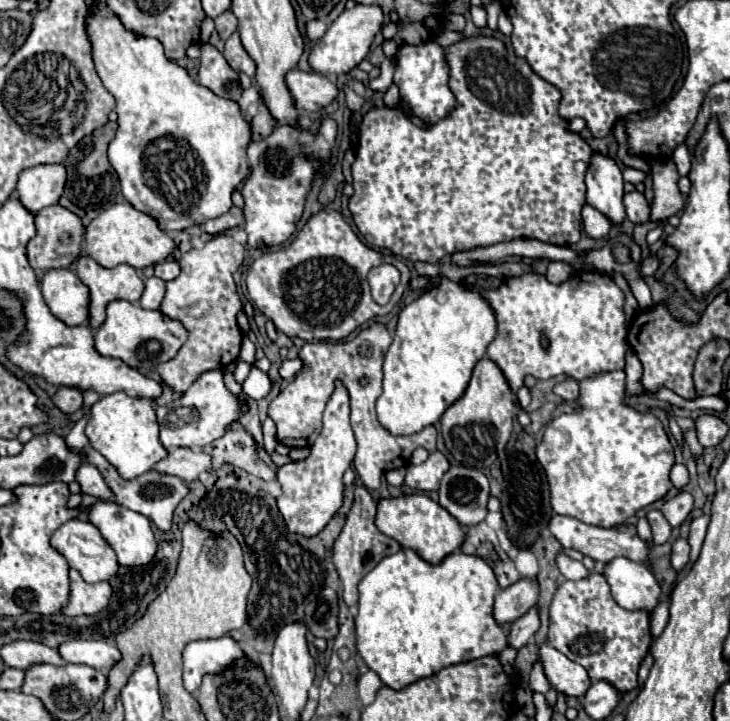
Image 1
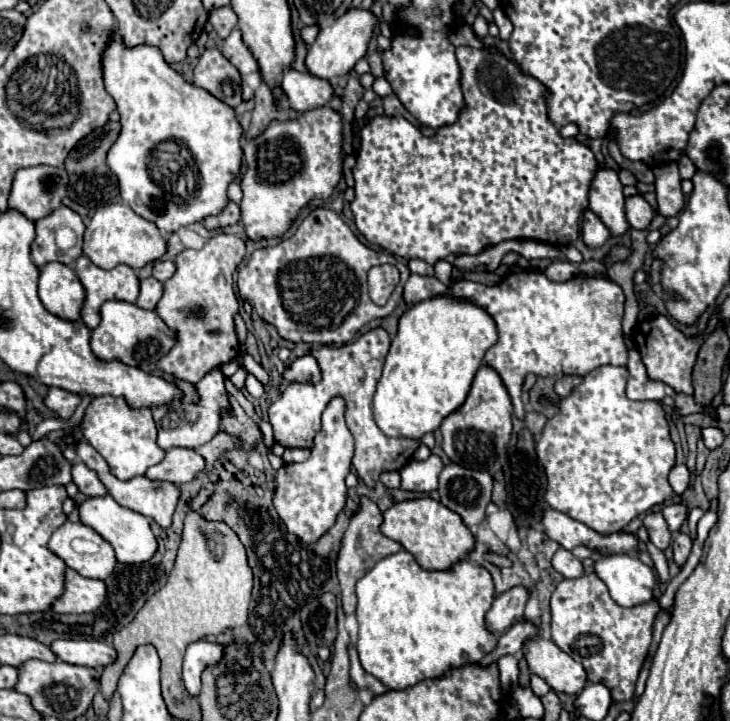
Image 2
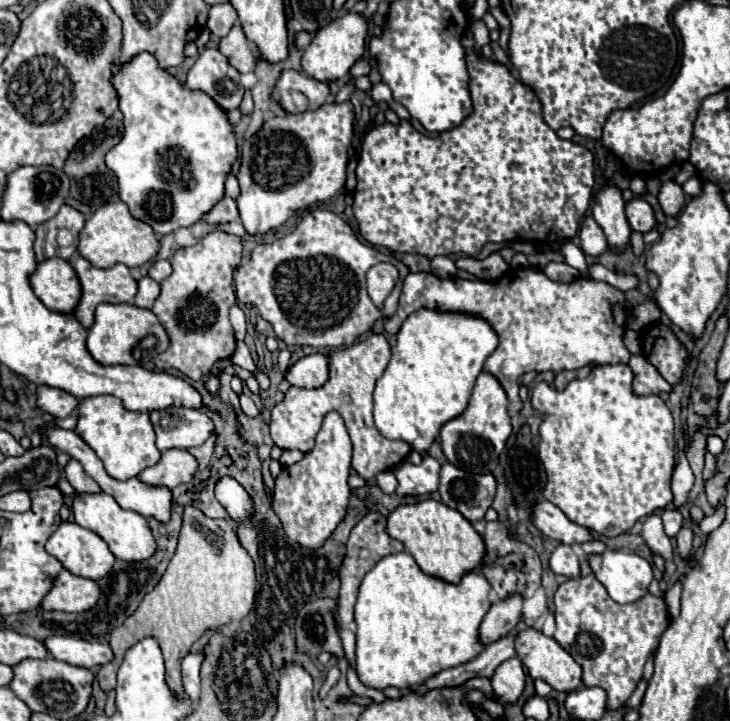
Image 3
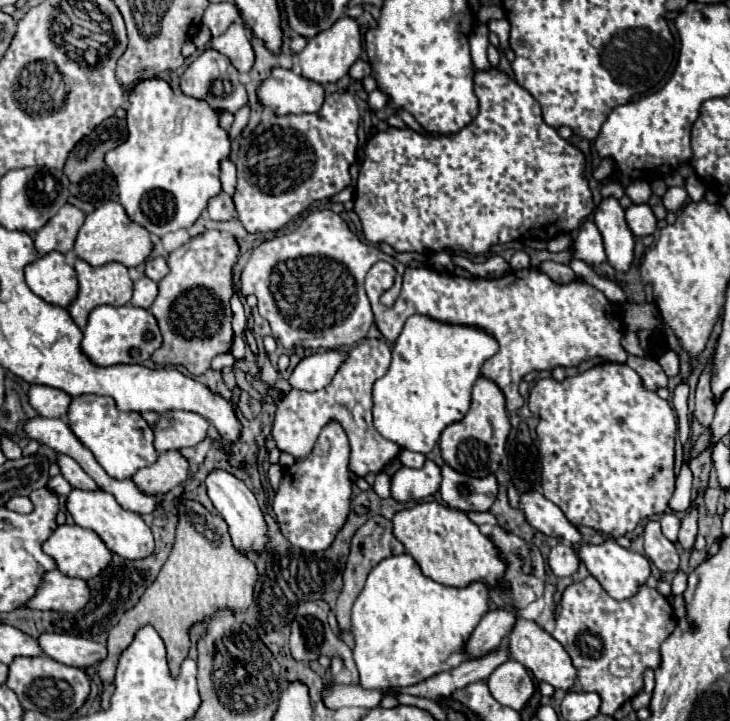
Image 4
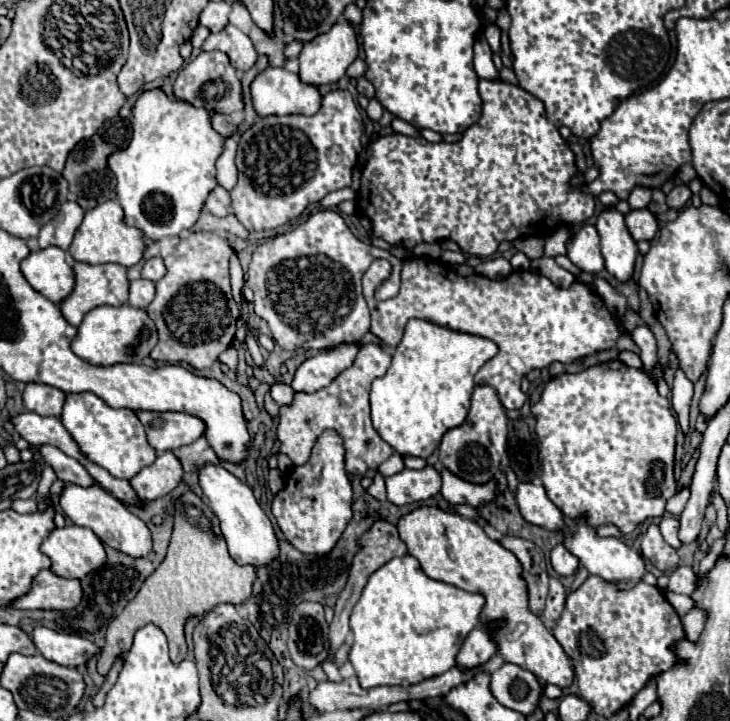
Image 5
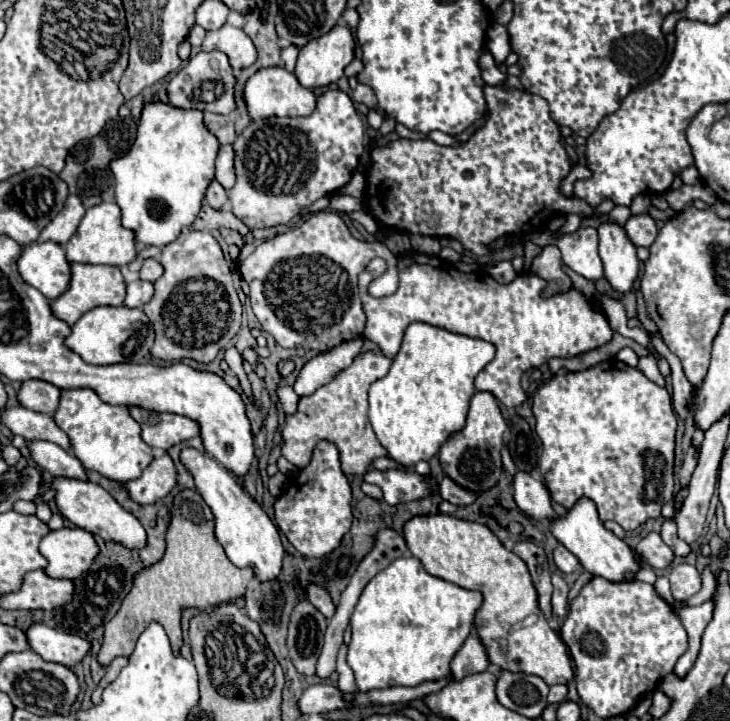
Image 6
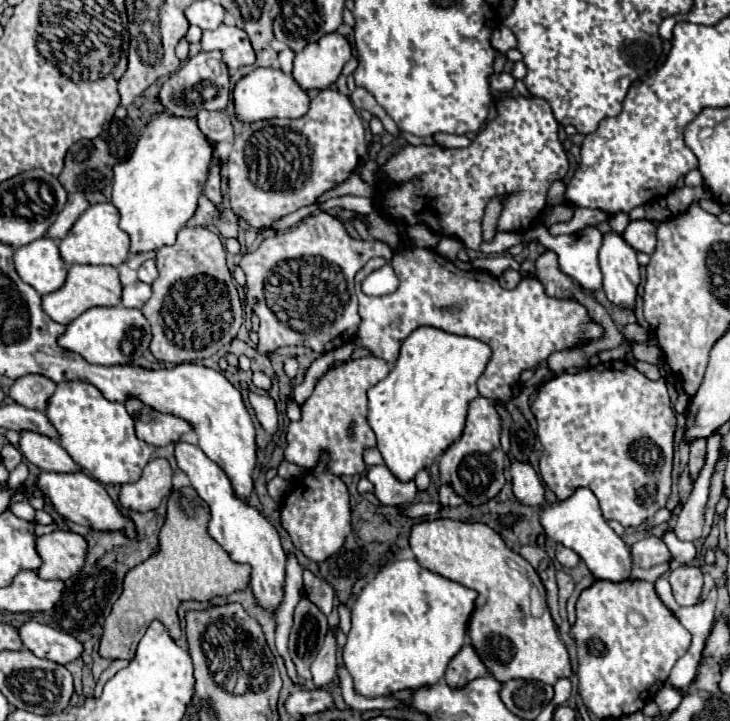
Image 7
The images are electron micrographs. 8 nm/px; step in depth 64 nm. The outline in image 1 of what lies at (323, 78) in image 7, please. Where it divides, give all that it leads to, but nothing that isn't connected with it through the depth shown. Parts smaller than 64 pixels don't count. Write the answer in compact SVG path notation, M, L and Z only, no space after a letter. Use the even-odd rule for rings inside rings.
M356 4L352 8L346 8L332 22L332 26L326 30L326 34L314 42L308 64L312 66L312 70L316 74L322 74L322 76L348 74L352 68L356 68L366 58L376 32L380 32L380 28L382 28L382 20L384 20L384 14L378 6Z

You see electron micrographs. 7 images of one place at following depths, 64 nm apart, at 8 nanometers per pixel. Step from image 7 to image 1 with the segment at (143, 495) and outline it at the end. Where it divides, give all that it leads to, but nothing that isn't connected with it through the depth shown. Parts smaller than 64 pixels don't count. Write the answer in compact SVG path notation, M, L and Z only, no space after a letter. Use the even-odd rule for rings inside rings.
M174 448L164 460L152 466L152 470L168 476L176 476L184 482L192 482L200 472L212 466L212 458L196 448Z

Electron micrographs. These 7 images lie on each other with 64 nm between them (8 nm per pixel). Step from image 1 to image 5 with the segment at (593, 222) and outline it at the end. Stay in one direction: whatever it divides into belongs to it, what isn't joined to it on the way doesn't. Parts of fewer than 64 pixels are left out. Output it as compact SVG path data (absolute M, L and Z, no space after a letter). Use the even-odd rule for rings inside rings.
M584 224L568 242L566 256L586 274L598 274L604 268L604 258L600 256L600 238L592 224Z

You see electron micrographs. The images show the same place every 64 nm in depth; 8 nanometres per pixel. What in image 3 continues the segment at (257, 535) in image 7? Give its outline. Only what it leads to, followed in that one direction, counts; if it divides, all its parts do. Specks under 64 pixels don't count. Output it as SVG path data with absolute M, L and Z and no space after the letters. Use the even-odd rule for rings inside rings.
M224 476L224 478L216 480L214 496L224 506L224 510L228 512L230 522L248 522L248 520L252 520L252 516L254 516L252 498L234 478Z

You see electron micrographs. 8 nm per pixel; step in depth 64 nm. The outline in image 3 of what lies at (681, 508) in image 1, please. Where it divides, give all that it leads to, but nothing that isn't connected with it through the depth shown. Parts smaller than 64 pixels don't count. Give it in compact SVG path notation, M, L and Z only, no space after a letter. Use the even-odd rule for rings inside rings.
M666 508L662 512L662 522L664 522L664 532L674 538L678 534L678 530L682 528L682 514L676 508Z

